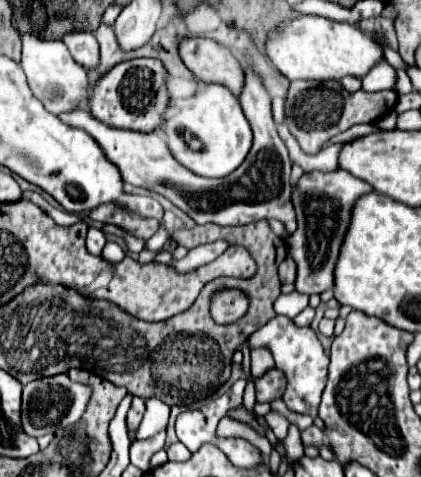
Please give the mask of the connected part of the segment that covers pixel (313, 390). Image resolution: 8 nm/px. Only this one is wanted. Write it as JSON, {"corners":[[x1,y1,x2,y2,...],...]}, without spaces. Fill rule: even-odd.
{"corners":[[278,315,270,323,260,327,254,335,250,335,248,349,250,351,268,349,274,357,276,369,280,369,286,377,286,389,282,395,282,401,286,403,286,407,294,413,316,417,320,395,326,387,328,363,330,363,330,357,326,355,326,351,322,349,322,343,318,341,318,335,310,327,296,327,292,319]]}

